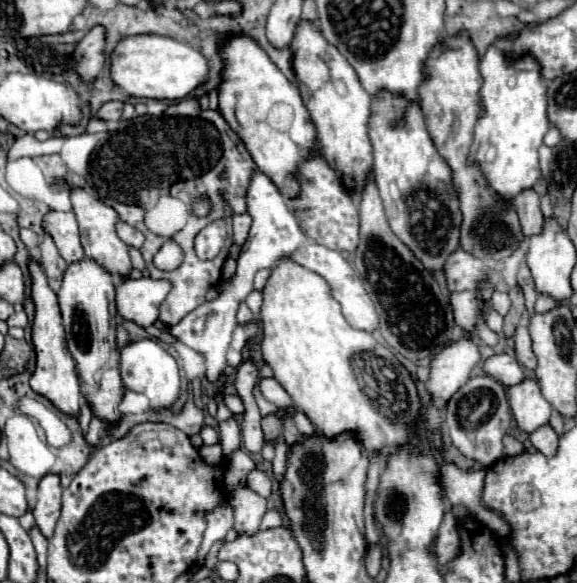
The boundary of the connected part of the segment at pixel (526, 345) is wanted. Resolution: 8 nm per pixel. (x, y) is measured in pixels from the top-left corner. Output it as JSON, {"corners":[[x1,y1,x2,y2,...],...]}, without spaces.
{"corners":[[519,325,513,339,515,339,515,357,517,357,517,361,527,369,535,369,537,359,531,351,531,335,529,335,527,325]]}

